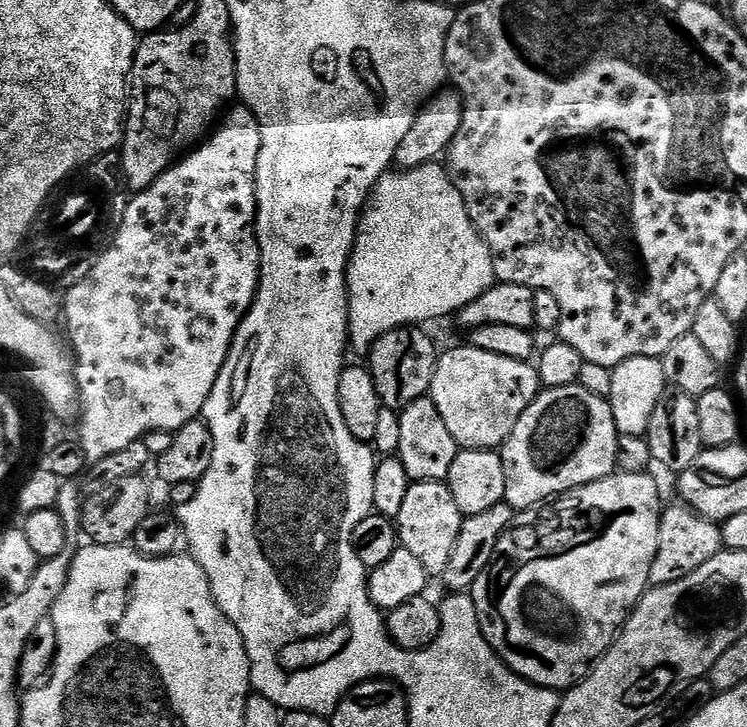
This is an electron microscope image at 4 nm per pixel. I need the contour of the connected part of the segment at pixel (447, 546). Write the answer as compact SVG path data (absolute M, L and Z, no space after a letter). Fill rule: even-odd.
M412 482L409 492L403 499L401 513L394 523L398 529L398 540L403 548L410 550L418 562L427 570L429 577L443 577L446 566L450 562L450 554L454 554L454 546L458 542L458 534L462 530L466 517L458 510L458 502L454 502L454 494L450 494L447 483L418 484Z

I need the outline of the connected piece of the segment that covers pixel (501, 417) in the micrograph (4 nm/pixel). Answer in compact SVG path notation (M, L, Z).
M465 346L452 348L437 359L430 398L461 449L496 450L507 442L518 418L541 391L540 373L531 363Z

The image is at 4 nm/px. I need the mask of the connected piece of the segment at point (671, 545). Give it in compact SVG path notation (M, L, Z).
M676 502L673 508L665 507L660 517L660 533L658 534L658 554L650 566L649 585L661 588L667 584L677 584L698 570L698 566L706 566L710 558L714 558L724 548L720 524L699 516L683 503Z

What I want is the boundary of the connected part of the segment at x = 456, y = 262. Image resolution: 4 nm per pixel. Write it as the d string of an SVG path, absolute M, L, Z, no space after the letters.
M433 162L417 168L389 170L376 184L376 190L368 197L363 212L360 213L360 225L356 228L356 241L348 259L348 342L351 351L371 353L372 347L386 334L399 328L427 325L427 320L440 320L443 316L456 314L460 309L474 302L484 292L488 292L497 283L494 274L494 262L486 242L478 234L476 227L470 222L470 214L466 214L466 202L462 202L462 194L448 177L447 167L443 163Z

